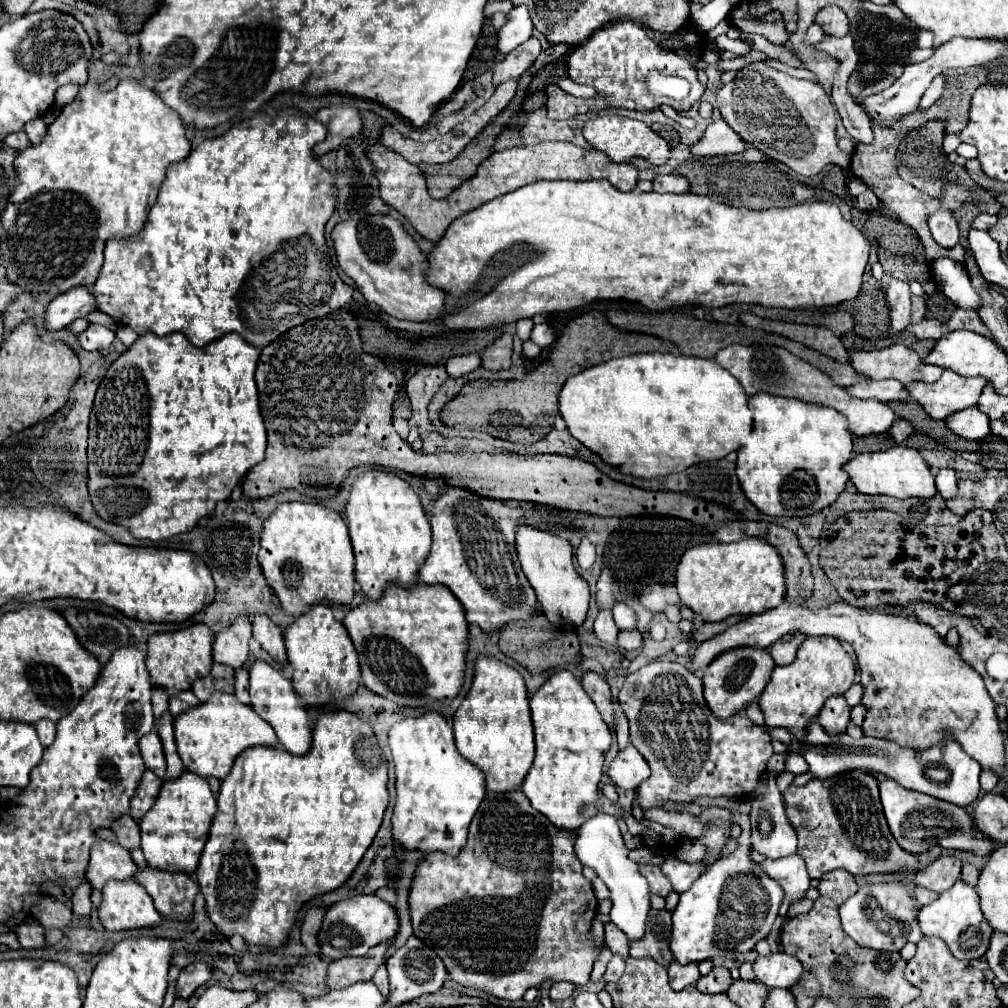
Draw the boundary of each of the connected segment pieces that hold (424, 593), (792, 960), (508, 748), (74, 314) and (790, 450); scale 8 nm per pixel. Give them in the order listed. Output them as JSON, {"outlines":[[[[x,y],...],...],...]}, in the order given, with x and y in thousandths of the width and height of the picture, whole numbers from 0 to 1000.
{"outlines":[[[[413,579],[403,585],[397,581],[385,581],[377,595],[361,595],[355,603],[349,603],[341,621],[355,645],[359,677],[365,685],[385,694],[393,694],[395,700],[419,702],[433,694],[448,694],[454,690],[460,679],[462,647],[464,647],[464,617],[460,601],[440,581]]],[[[770,944],[762,950],[752,948],[748,954],[748,966],[760,980],[784,980],[796,970],[796,964],[794,952],[780,944]]],[[[484,651],[472,655],[470,677],[450,708],[450,732],[454,746],[482,770],[482,786],[514,784],[530,756],[530,724],[524,687],[518,671]]],[[[73,286],[63,292],[58,292],[46,306],[44,321],[50,329],[65,325],[75,315],[83,315],[87,310],[95,308],[95,302],[87,286]]],[[[750,391],[742,399],[748,411],[744,438],[732,446],[730,472],[740,494],[768,514],[798,514],[823,502],[839,484],[841,470],[835,462],[845,450],[845,431],[825,405]]]]}

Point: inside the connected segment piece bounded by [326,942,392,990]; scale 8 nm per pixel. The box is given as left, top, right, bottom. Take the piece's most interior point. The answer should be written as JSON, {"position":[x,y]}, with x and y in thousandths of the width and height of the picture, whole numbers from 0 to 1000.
{"position":[344,963]}

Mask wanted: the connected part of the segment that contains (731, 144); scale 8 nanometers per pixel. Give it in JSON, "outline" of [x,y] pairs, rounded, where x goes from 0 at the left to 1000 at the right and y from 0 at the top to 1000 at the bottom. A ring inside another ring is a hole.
{"outline":[[[716,119],[706,121],[694,141],[685,145],[685,153],[698,157],[698,155],[720,155],[720,153],[736,153],[740,149],[740,141]]]}

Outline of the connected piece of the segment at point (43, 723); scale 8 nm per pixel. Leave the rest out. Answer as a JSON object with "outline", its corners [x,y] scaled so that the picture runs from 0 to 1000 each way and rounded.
{"outline":[[[40,714],[34,718],[36,720],[36,726],[38,726],[38,732],[42,736],[42,740],[50,740],[54,736],[54,728],[56,728],[56,718],[50,716],[50,714]]]}

